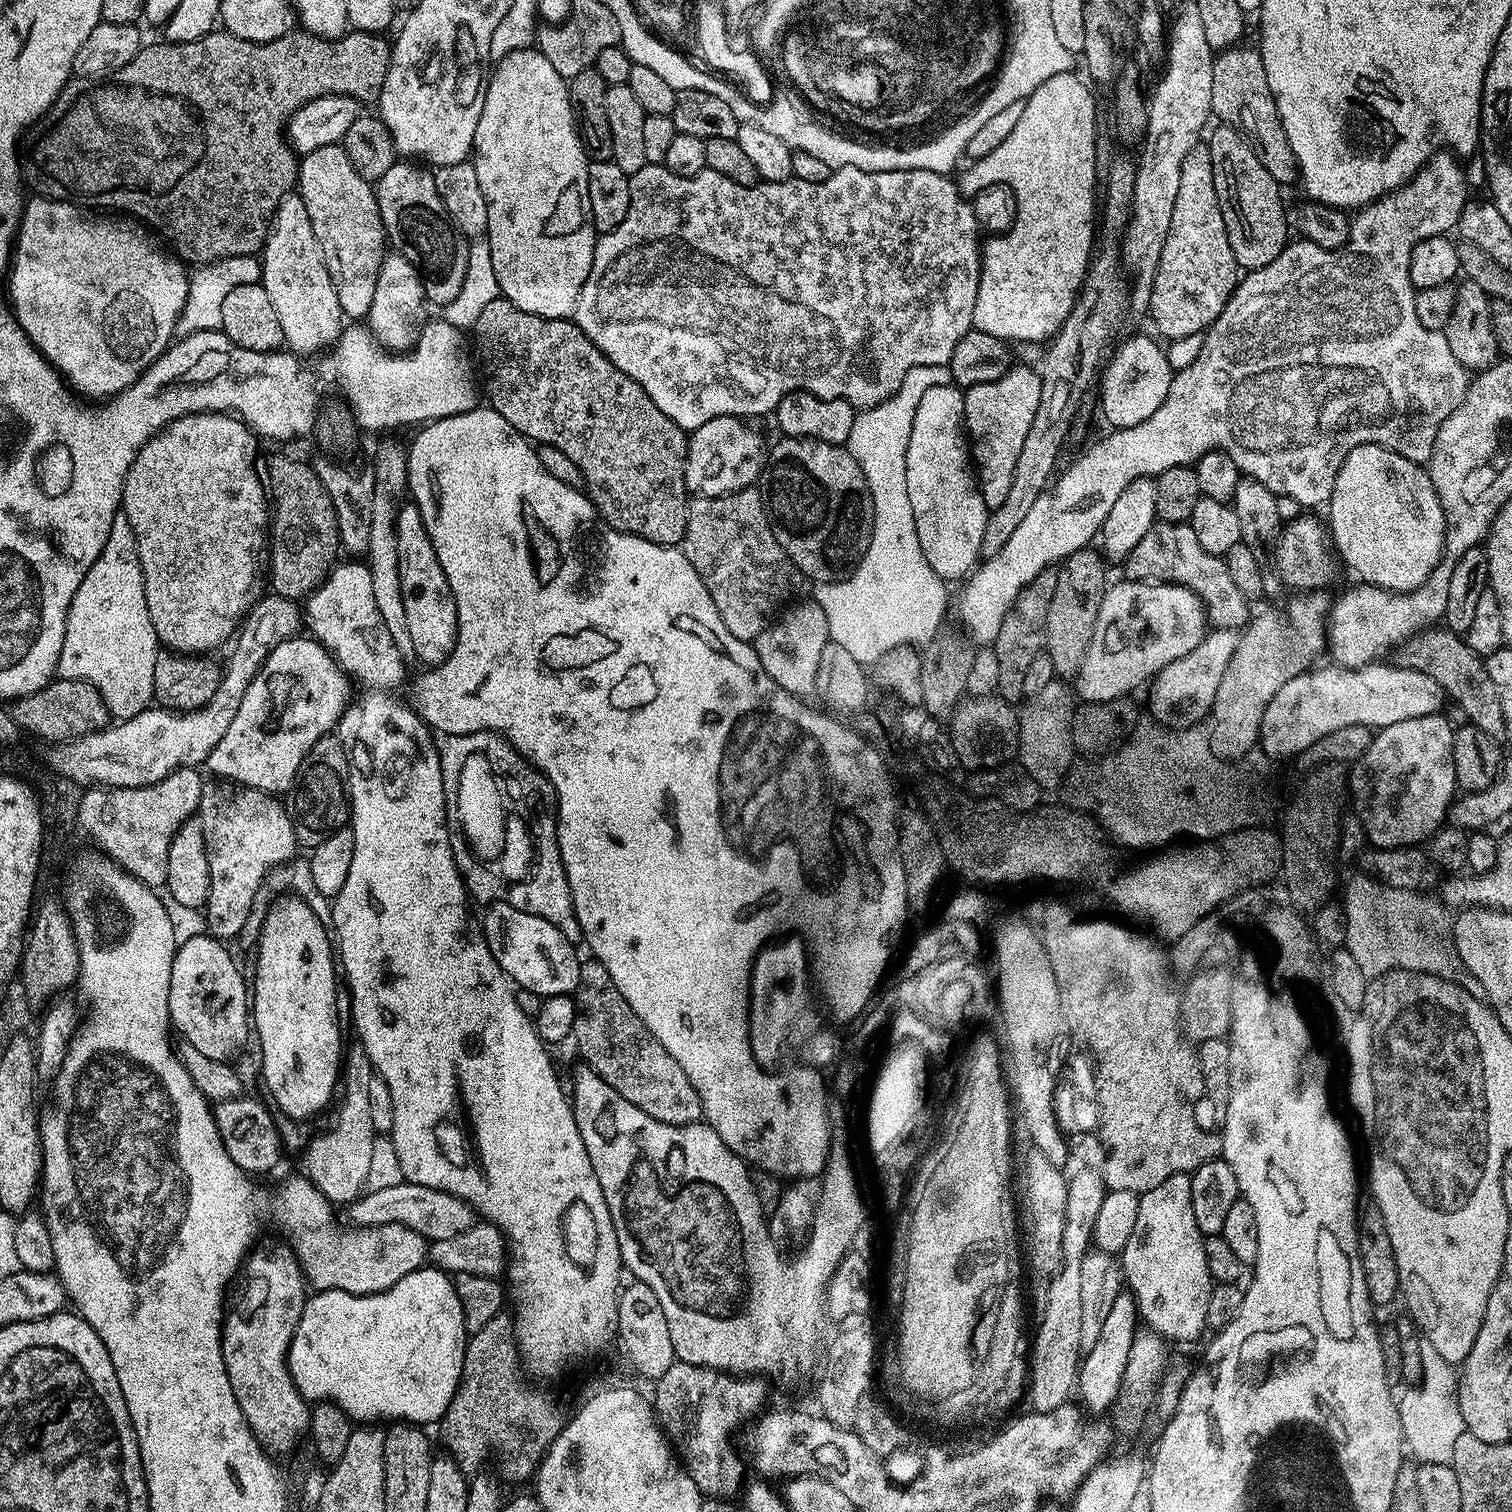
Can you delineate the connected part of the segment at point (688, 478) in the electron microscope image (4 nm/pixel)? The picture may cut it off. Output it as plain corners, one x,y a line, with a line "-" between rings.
719,416
691,429
688,436
688,457
684,459
684,486
693,497
714,498
728,492
737,492
742,488
751,488
760,479
760,473
766,463
766,443
752,428
747,428
743,419
735,416

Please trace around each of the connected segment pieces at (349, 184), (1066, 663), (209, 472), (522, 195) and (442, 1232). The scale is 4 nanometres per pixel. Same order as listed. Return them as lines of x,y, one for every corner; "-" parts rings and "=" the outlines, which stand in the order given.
343,143
331,144
299,157
298,195
306,206
306,214
310,214
310,226
314,226
314,238
318,238
318,246
322,246
322,254
330,270
334,290
338,294
340,309
352,322
367,317
370,302
374,302
374,282
378,282
378,270
386,255
384,223
380,217
373,185
363,180
354,170
352,159
348,157
=
1092,550
1071,552
1059,565
1054,594
1050,598
1050,610
1044,623
1046,651
1054,662
1056,676
1060,678
1065,678
1064,676
1072,678
1079,673
1080,665
1084,663
1084,654
1088,651
1088,644
1092,641
1096,629
1098,610
1102,606
1102,598
1106,591
1105,557
1099,551
1098,553
1088,551
=
192,412
189,416
180,416
168,423
167,428
157,432
141,446
134,458
127,476
124,478
124,495
122,497
122,515
130,522
132,532
136,535
136,549
142,566
142,578
146,590
146,606
150,610
150,622
154,622
156,639
165,649
176,654
208,654
228,635
237,631
242,617
250,607
248,595
256,584
256,575
262,572
262,553
266,548
266,529
270,524
270,501
261,473
256,464
257,437
244,421
222,412
=
531,46
509,52
507,56
498,60
496,66
497,68
493,72
491,69
486,80
482,114
478,118
478,130
474,130
474,142
472,143
474,155
470,160
470,163
476,167
478,186
482,186
482,198
486,198
486,218
488,219
486,239
494,258
494,274
498,274
500,296
509,300
518,310
526,310
526,314
538,314
547,320
563,320
571,317
578,294
590,274
598,239
598,233
596,227
592,225
592,215
590,214
590,194
588,193
590,161
584,151
584,143
580,140
576,116
570,106
568,80
560,76
558,70
554,70
554,66
550,66
550,58
546,58
543,51
=
401,1180
392,1186
367,1191
347,1207
347,1219
357,1227
376,1227
378,1225
398,1224
414,1230
426,1240
441,1240
453,1237
472,1227
476,1215
464,1200
446,1191
432,1187
418,1186

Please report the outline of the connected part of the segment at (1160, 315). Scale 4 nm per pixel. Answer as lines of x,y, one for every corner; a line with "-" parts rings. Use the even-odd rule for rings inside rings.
1197,142
1190,154
1182,162
1182,183
1178,186
1178,198
1174,202
1174,218
1170,218
1170,234
1166,234
1166,246
1162,246
1160,261
1156,267
1156,277
1152,283
1152,293
1148,308
1152,320
1162,335
1169,341
1181,340
1183,336
1200,336
1209,329
1222,314
1228,300
1237,288
1238,265
1236,255
1226,234
1226,222
1214,190
1214,170
1212,155
1208,153
1207,143

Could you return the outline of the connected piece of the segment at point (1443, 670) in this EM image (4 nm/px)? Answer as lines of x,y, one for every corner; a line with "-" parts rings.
1447,626
1441,628
1441,632
1428,630
1423,633
1422,639
1428,643
1426,671
1450,693
1452,700
1456,699
1464,707
1465,714
1473,720
1469,721
1479,731
1487,733
1490,738
1503,737
1504,707
1500,704
1500,692
1488,672
1485,657
1470,650
1468,641
1463,635
1457,634

